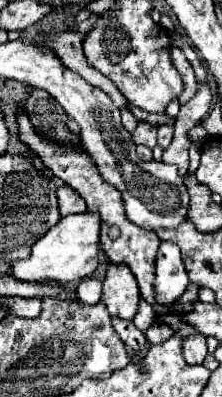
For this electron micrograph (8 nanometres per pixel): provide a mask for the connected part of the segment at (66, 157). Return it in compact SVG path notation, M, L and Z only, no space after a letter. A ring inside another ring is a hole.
M25 112L17 114L17 122L19 122L19 138L41 156L43 164L57 176L61 178L67 186L71 186L75 192L79 192L79 196L87 202L87 210L95 212L101 216L101 248L107 252L109 260L113 264L125 264L129 266L129 270L135 274L139 290L141 290L141 298L145 302L149 302L153 306L153 310L159 316L167 316L167 314L175 314L179 318L183 318L187 312L191 312L193 304L199 302L199 286L190 282L185 290L185 294L173 304L173 306L163 306L157 302L155 298L155 252L159 248L159 238L155 232L147 232L141 230L139 226L135 226L133 222L127 222L125 218L125 206L121 200L119 190L115 190L115 186L107 184L101 174L97 172L95 162L91 162L91 158L87 158L87 154L81 148L73 148L65 146L65 144L55 144L49 140L43 140L37 136L37 132L33 130L29 118Z

